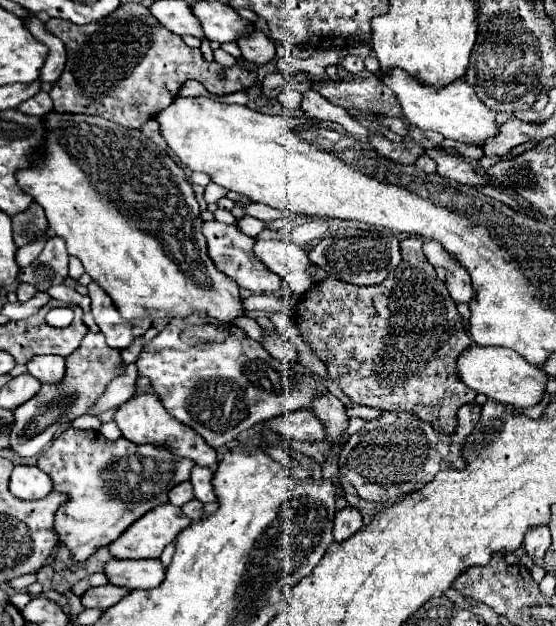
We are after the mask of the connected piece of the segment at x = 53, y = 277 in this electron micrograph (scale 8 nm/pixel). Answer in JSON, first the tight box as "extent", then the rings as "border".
{"extent":[18,236,68,290],"border":[[[52,236],[38,256],[38,262],[22,268],[18,280],[32,284],[36,290],[48,290],[50,286],[64,284],[68,278],[68,252],[60,236]]]}

